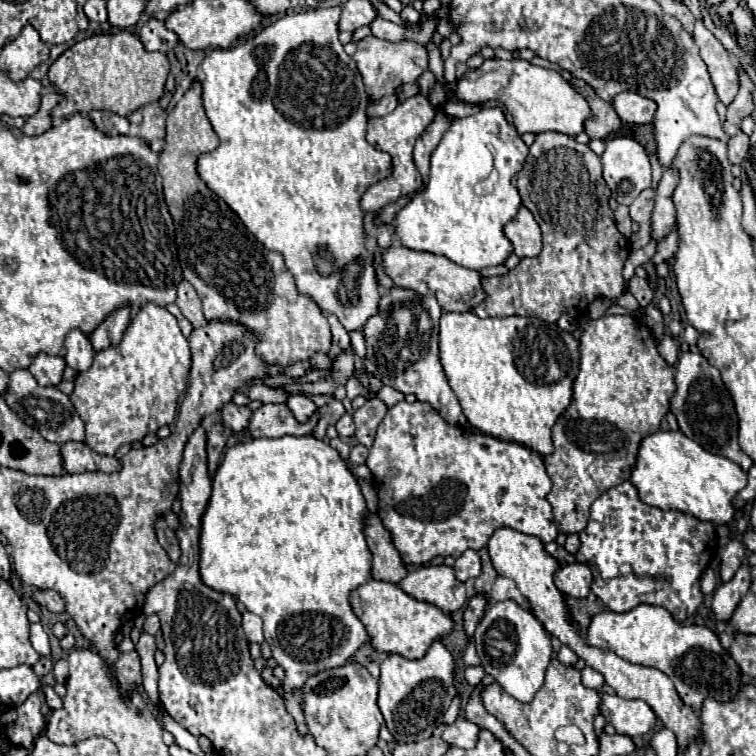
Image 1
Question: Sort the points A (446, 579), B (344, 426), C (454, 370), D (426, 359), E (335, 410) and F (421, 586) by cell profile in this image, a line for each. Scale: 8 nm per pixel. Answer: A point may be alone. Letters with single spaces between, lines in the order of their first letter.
A F
B
C
D
E

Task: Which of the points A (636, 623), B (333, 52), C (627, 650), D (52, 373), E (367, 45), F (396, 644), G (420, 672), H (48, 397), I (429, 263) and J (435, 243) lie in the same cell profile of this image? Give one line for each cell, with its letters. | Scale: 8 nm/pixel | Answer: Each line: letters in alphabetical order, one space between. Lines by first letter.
A C
B
D
E
F
G
H
I
J

